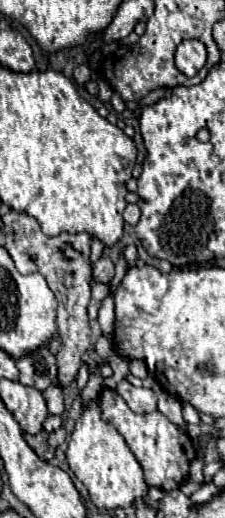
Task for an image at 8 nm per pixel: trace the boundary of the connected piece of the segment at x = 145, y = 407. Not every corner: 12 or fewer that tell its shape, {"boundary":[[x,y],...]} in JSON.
{"boundary":[[127,379],[117,391],[135,413],[157,411],[151,389],[133,387]]}

